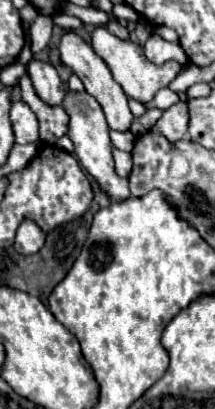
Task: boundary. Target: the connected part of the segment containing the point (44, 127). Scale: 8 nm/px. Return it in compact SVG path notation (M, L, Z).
M28 76L20 78L20 90L22 100L32 108L40 122L40 140L46 144L54 144L58 138L62 138L68 132L68 114L62 106L48 106L38 98L38 94L32 88L32 82Z

